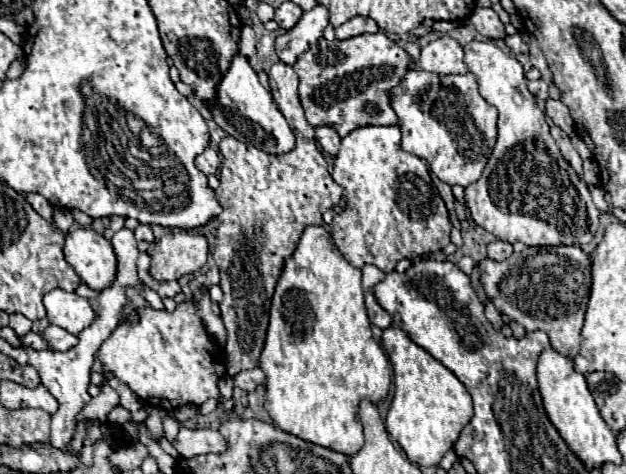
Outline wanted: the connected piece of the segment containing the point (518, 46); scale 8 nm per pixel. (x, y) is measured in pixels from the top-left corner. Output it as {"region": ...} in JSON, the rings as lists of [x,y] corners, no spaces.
{"region":[[[516,33],[516,35],[508,35],[508,37],[504,39],[504,43],[510,47],[510,51],[512,51],[512,53],[529,52],[529,47],[524,41],[522,41],[520,33]]]}

